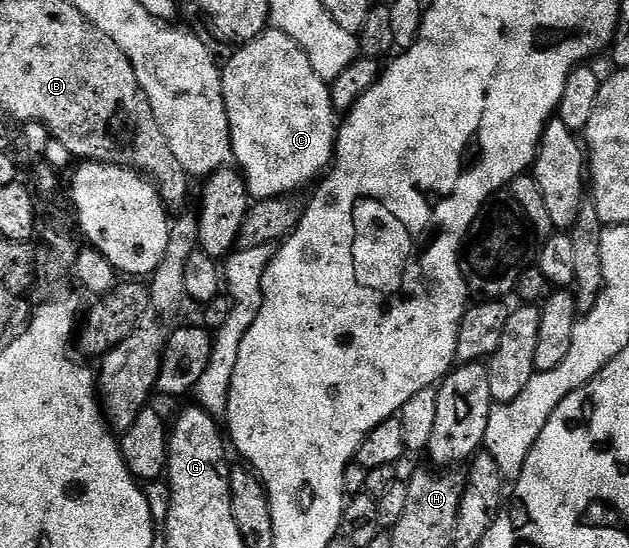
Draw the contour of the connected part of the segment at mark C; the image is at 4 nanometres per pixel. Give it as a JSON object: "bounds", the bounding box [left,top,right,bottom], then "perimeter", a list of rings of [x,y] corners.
{"bounds":[221,27,339,201],"perimeter":[[[270,27],[253,40],[240,45],[232,61],[221,70],[221,85],[223,102],[227,106],[233,159],[243,173],[254,201],[300,193],[300,188],[307,187],[309,183],[312,185],[332,165],[339,116],[333,107],[330,85],[315,74],[315,66],[311,66],[307,54],[286,32]]]}

